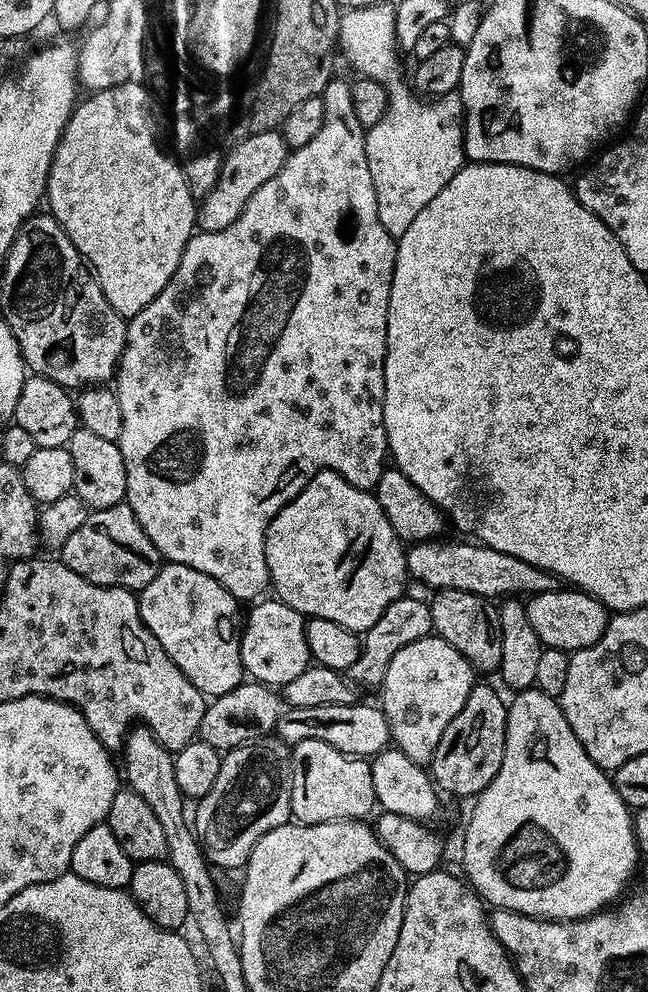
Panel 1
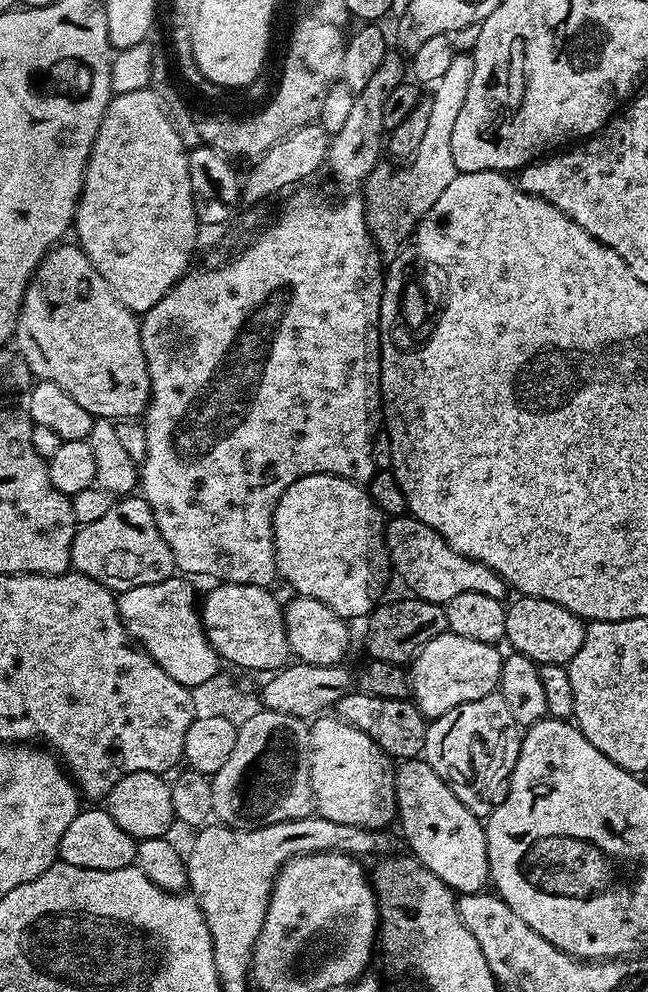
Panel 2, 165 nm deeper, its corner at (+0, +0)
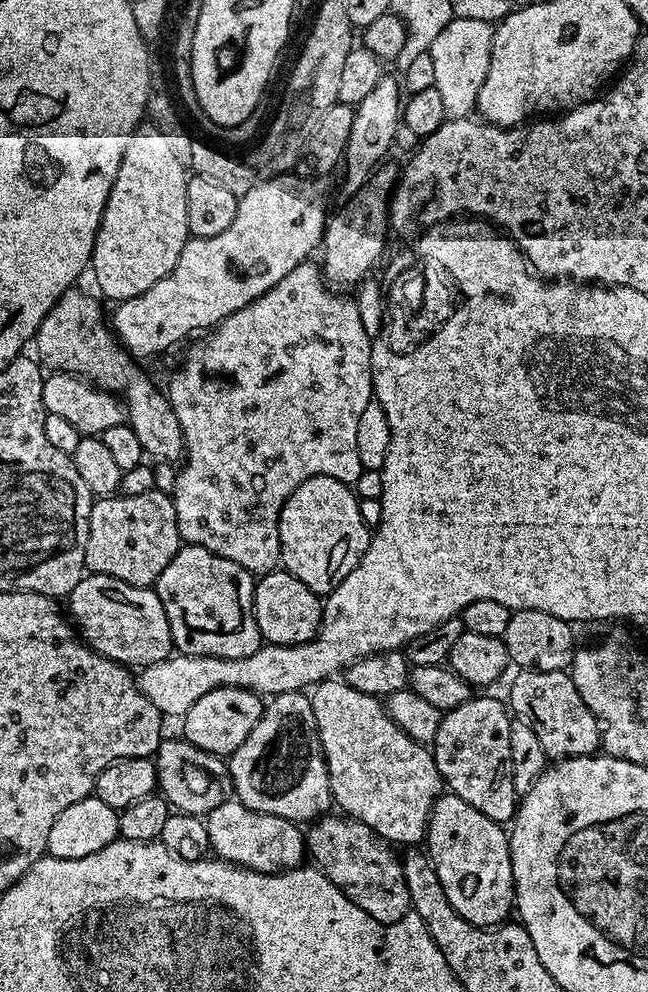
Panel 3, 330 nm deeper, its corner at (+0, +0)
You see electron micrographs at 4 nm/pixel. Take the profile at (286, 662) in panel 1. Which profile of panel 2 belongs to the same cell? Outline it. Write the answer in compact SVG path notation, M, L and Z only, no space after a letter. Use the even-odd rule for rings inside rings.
M217 583L216 588L208 592L208 597L203 597L199 605L200 618L208 634L208 640L221 661L237 664L240 668L249 668L252 672L275 673L289 663L288 639L286 638L286 626L284 625L284 610L281 601L276 601L271 596L268 588L259 588L249 584Z

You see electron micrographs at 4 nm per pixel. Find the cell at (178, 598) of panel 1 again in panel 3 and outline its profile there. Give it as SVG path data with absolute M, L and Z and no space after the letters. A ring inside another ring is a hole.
M85 574L66 597L66 604L67 615L74 621L84 643L99 656L117 660L125 666L147 666L173 655L170 622L155 587L139 588L113 576Z

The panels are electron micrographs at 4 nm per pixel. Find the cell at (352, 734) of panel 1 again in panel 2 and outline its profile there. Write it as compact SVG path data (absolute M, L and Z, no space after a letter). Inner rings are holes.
M351 690L337 701L334 712L350 726L370 734L370 738L378 742L378 746L386 755L397 761L417 759L424 751L424 739L429 721L411 699L391 700L390 698L378 698L374 694L366 694L359 690Z

